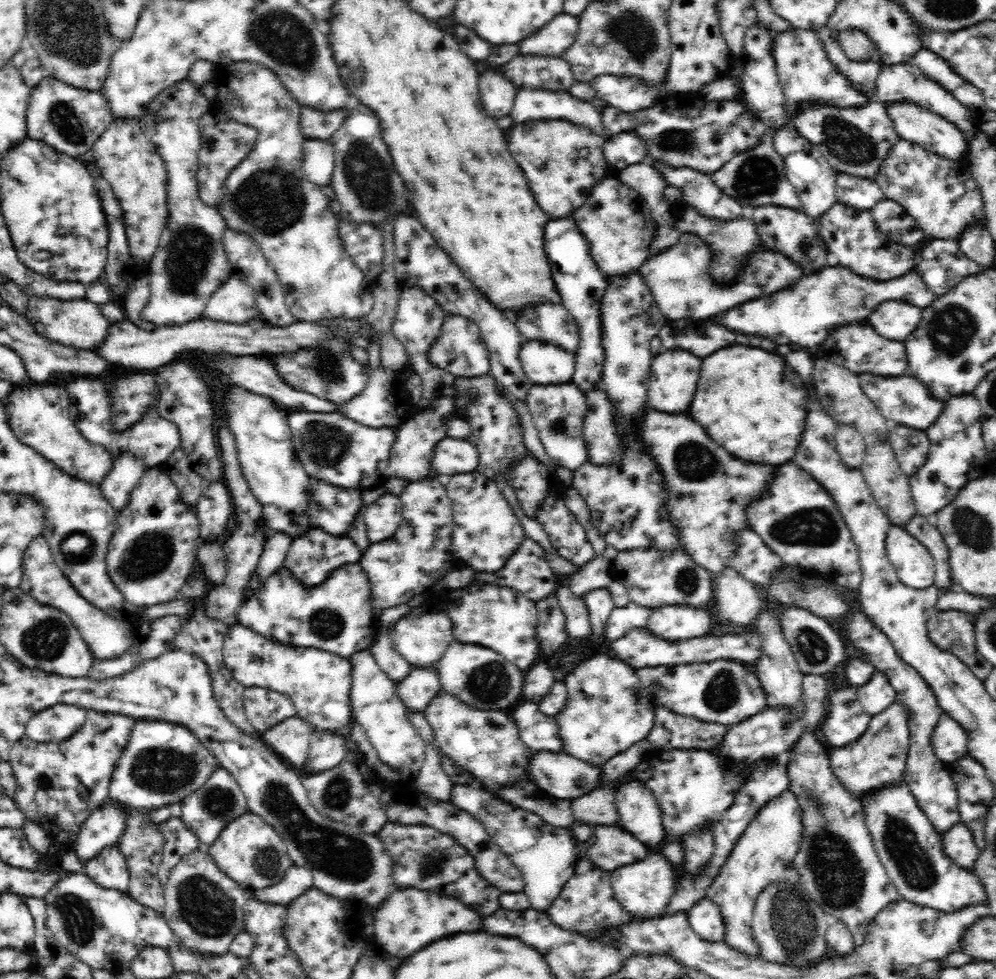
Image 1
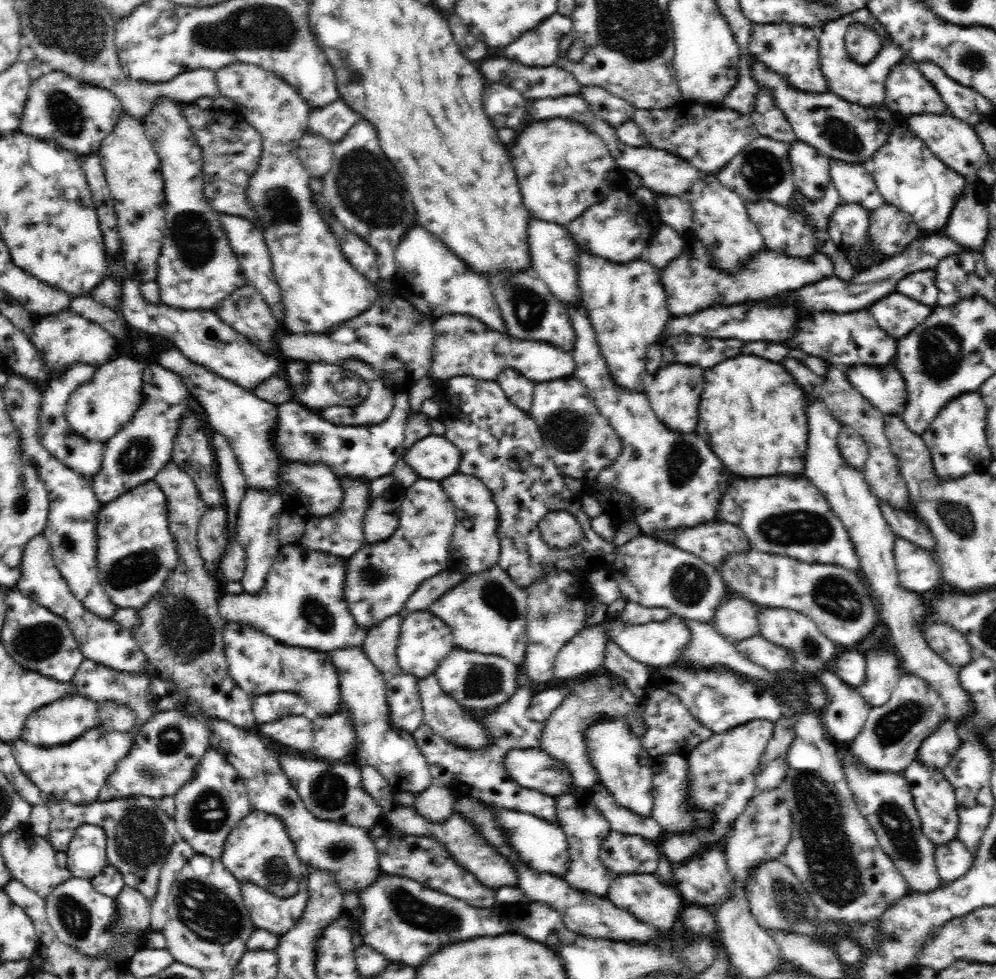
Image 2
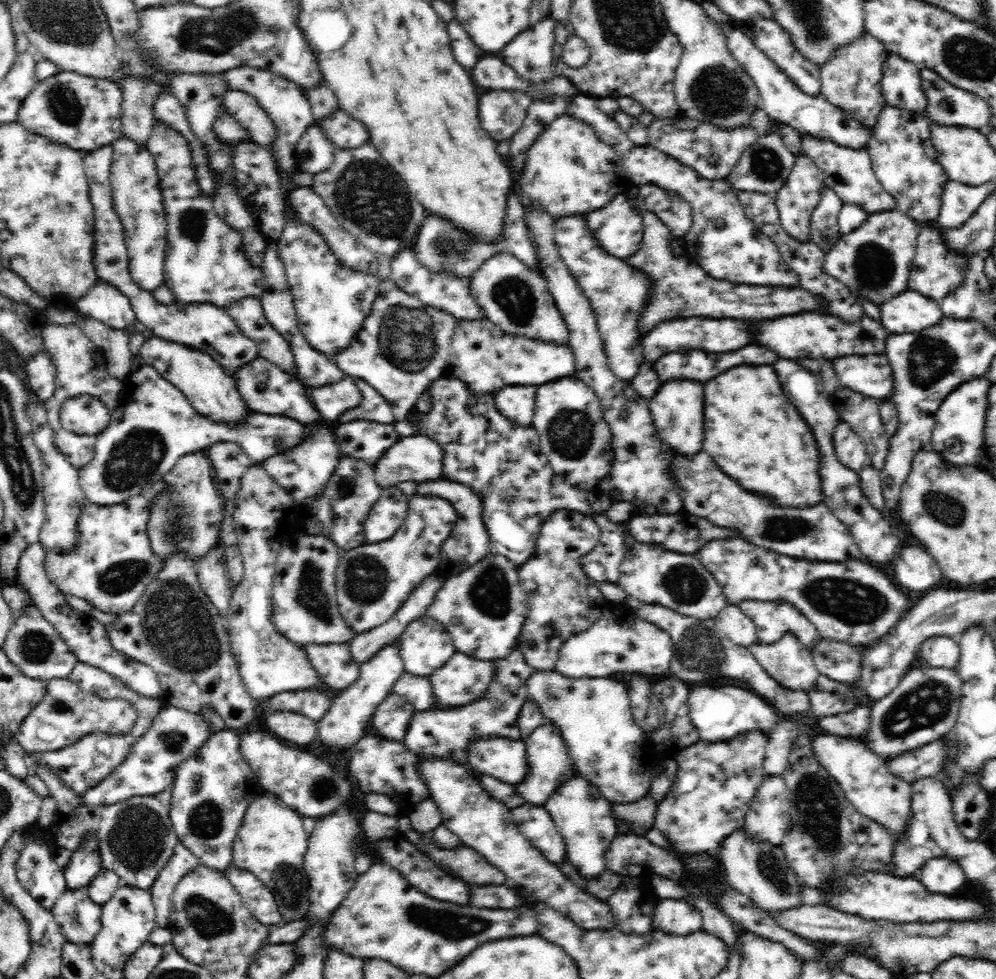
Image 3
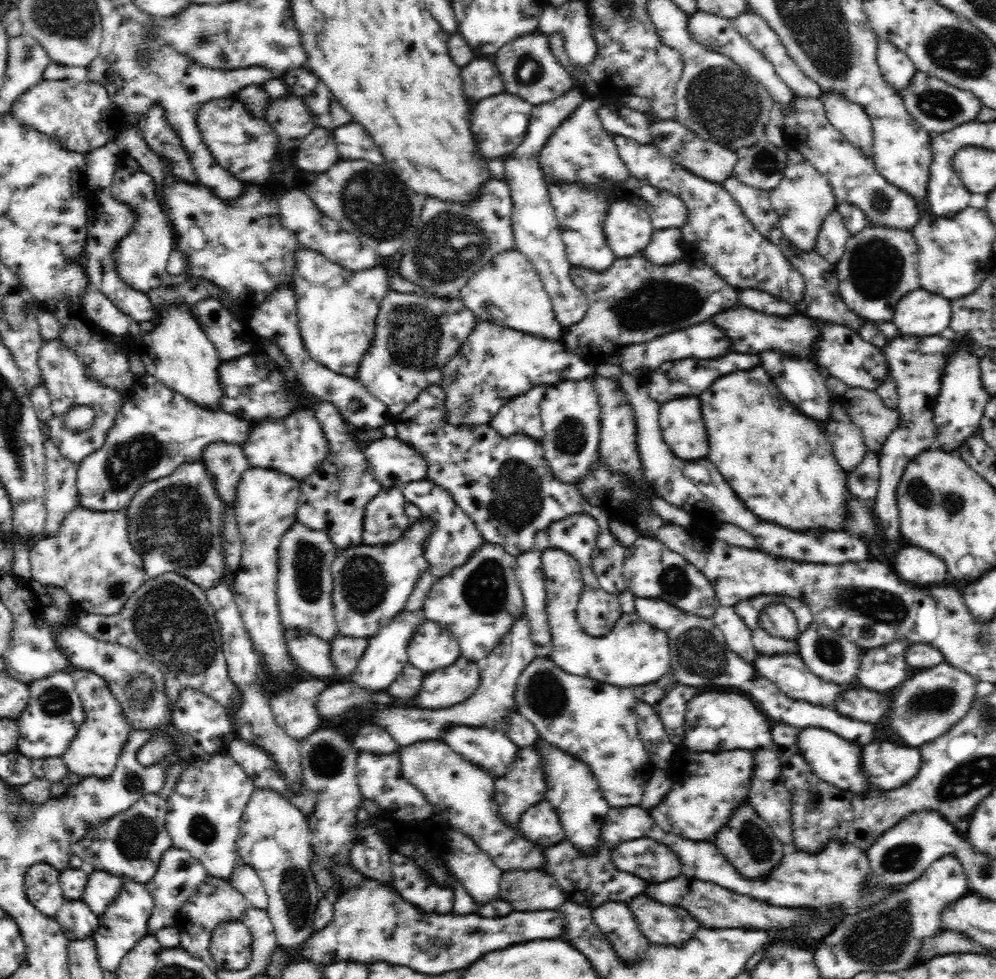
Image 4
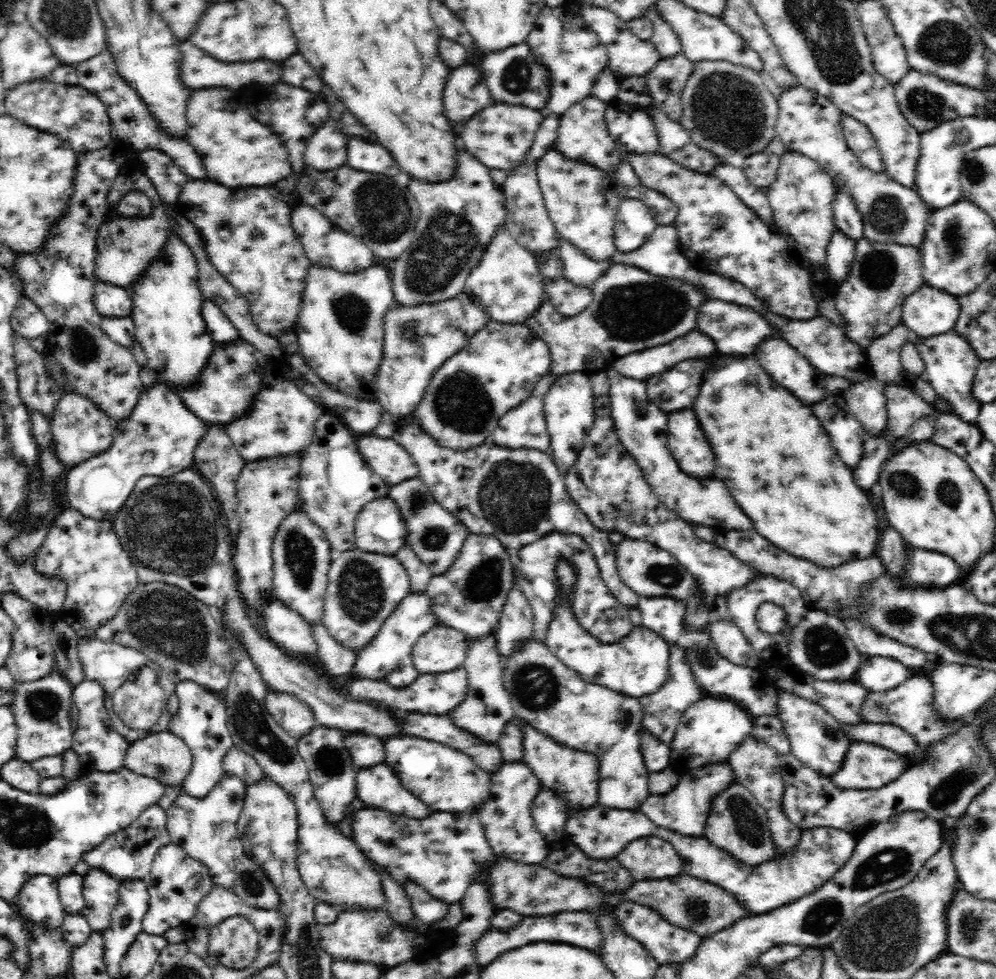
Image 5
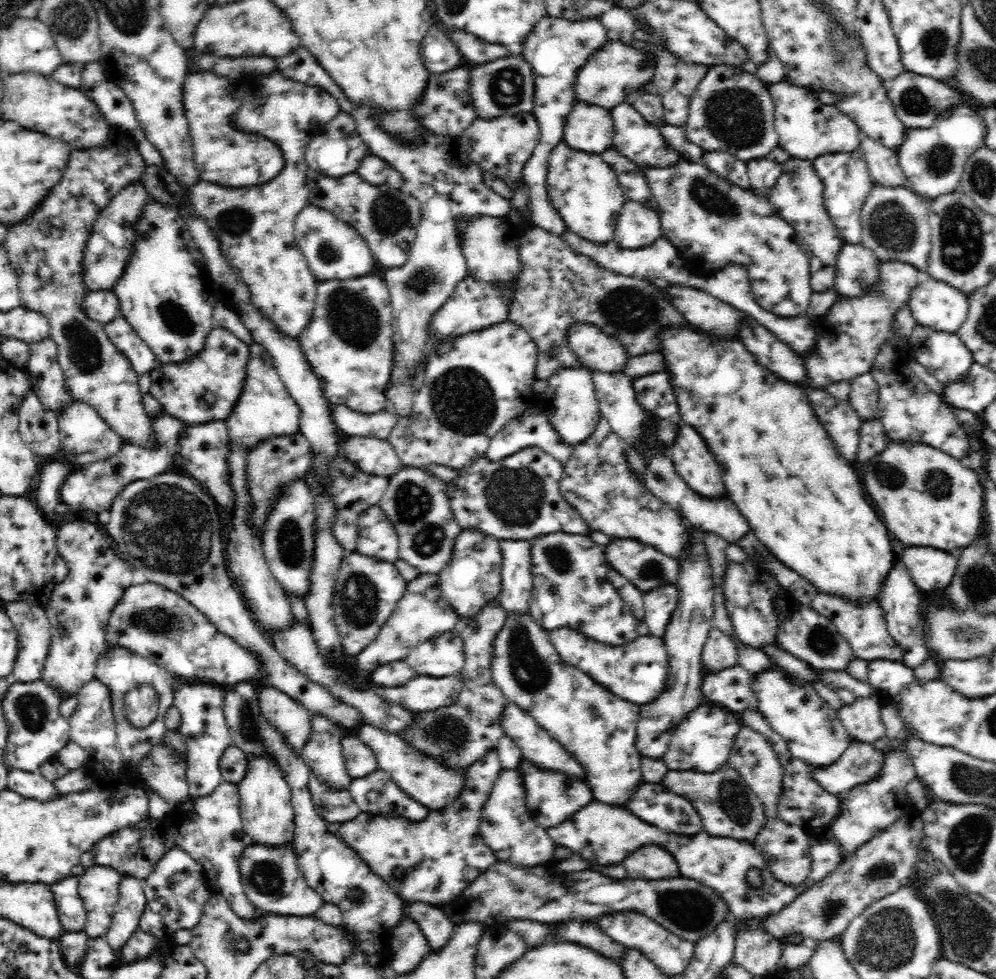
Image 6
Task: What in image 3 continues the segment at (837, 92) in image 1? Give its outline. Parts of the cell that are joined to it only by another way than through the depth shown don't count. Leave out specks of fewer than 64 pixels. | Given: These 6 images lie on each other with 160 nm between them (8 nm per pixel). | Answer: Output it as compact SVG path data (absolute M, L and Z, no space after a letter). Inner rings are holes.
M752 18L745 21L737 21L734 23L736 28L749 35L752 42L758 47L784 74L791 79L803 93L808 95L821 94L821 72L814 63L808 61L790 41L788 33L774 21L768 18Z

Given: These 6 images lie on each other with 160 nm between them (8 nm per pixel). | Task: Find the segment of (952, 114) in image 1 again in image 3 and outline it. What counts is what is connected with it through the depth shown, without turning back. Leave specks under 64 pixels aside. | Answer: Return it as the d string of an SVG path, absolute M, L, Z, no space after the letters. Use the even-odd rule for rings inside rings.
M889 53L882 64L880 86L889 106L922 113L926 108L926 95L920 85L921 70L898 54Z

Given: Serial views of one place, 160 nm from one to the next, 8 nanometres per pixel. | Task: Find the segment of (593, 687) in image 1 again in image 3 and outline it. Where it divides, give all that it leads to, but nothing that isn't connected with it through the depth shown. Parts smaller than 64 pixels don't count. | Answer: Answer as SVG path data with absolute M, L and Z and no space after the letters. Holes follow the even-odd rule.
M545 723L540 728L534 729L534 732L524 740L524 744L526 745L526 767L528 767L526 777L522 783L512 786L515 786L517 794L526 804L543 804L563 781L573 776L576 768L568 755L568 749L564 745L560 731L552 724Z

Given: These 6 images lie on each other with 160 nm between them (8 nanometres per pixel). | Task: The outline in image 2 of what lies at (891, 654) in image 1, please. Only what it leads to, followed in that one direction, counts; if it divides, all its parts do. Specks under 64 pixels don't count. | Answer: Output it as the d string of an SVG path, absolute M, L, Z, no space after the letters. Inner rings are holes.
M918 759L912 761L903 771L910 786L913 803L920 817L922 833L934 843L934 846L947 845L952 839L957 838L959 818L957 813L957 798L954 788L946 781L941 770L922 765Z

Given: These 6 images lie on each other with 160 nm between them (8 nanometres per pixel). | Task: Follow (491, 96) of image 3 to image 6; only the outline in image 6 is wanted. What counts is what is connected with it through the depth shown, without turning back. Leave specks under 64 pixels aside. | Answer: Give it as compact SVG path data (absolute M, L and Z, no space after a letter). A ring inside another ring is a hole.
M520 113L490 120L474 119L459 142L472 163L482 168L482 171L509 182L511 190L518 190L523 181L524 164L528 162L539 138L540 129L534 115Z

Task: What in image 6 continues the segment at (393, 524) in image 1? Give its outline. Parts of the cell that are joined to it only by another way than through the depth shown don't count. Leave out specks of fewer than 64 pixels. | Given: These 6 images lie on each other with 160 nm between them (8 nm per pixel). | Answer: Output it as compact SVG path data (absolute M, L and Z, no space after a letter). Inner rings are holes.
M378 505L366 509L358 517L357 529L355 551L358 554L389 563L399 559L396 529Z

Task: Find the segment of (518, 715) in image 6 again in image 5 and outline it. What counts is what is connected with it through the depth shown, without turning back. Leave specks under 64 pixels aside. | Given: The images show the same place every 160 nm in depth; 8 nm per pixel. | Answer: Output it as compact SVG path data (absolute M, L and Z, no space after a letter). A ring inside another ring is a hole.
M514 719L513 722L522 731L524 750L521 761L532 769L542 786L563 796L571 808L570 812L586 810L598 803L598 759L593 754L568 748L522 719Z

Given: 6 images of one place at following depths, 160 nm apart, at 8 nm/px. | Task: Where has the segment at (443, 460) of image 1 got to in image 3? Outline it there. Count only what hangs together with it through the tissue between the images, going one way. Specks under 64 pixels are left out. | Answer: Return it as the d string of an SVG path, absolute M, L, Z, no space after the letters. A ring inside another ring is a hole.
M420 435L401 437L396 445L384 450L374 462L375 479L381 487L397 486L406 481L438 480L442 477L442 454L444 451L432 438Z

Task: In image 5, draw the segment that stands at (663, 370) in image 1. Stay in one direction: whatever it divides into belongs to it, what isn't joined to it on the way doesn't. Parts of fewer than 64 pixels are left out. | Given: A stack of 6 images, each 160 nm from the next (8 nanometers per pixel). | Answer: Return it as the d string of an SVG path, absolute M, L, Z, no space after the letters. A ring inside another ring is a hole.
M690 409L667 413L667 446L680 469L696 479L712 479L714 454Z

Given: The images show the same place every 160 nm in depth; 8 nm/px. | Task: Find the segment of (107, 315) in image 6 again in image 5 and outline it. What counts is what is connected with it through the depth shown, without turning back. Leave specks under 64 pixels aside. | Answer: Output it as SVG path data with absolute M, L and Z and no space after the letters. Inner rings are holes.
M97 281L94 305L98 314L106 317L128 317L133 312L133 301L128 288Z

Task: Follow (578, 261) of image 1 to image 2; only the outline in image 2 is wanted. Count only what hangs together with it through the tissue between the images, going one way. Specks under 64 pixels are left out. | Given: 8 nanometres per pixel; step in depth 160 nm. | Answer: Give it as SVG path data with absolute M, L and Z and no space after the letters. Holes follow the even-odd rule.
M532 218L529 222L528 253L530 253L530 268L534 275L544 281L552 294L562 303L580 305L582 298L578 289L578 273L576 273L576 258L578 247L573 243L565 227Z

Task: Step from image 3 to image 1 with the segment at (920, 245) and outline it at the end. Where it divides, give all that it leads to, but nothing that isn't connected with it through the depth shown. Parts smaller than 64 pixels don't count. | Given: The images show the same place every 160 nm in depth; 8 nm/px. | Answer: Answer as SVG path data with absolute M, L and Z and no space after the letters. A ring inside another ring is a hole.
M835 262L773 293L718 314L710 318L710 322L726 326L732 332L760 334L776 344L800 344L811 354L817 355L820 344L834 328L850 322L866 322L880 302L898 300L924 309L938 298L915 270L892 280L874 281L870 277L854 274Z

